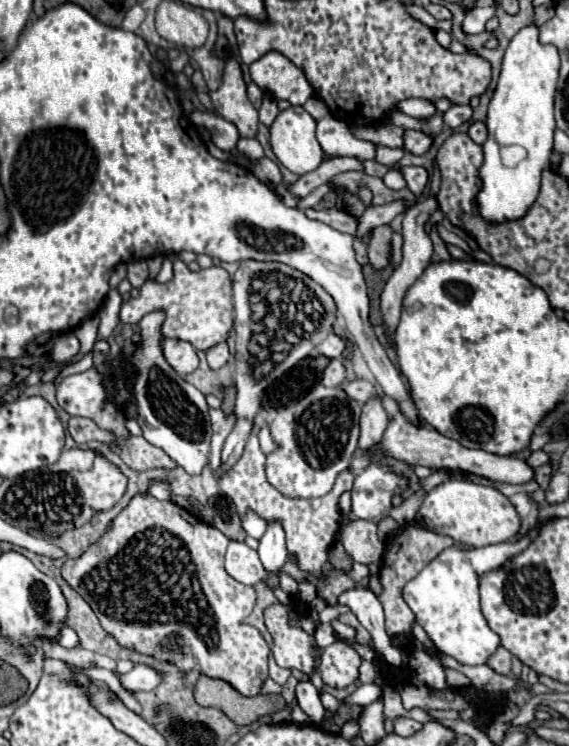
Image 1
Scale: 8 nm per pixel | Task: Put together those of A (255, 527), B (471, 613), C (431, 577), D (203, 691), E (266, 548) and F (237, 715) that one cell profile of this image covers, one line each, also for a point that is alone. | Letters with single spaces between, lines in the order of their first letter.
A
B C
D F
E

